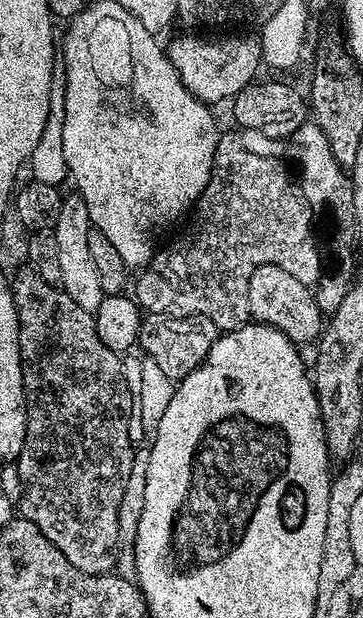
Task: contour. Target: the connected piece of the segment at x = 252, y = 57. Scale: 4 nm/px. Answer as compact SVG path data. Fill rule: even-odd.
M207 33L187 34L191 35L179 35L171 44L168 42L165 50L185 89L202 103L216 105L222 99L230 101L258 76L255 74L261 68L263 55L260 40L254 34L215 33L212 39Z

